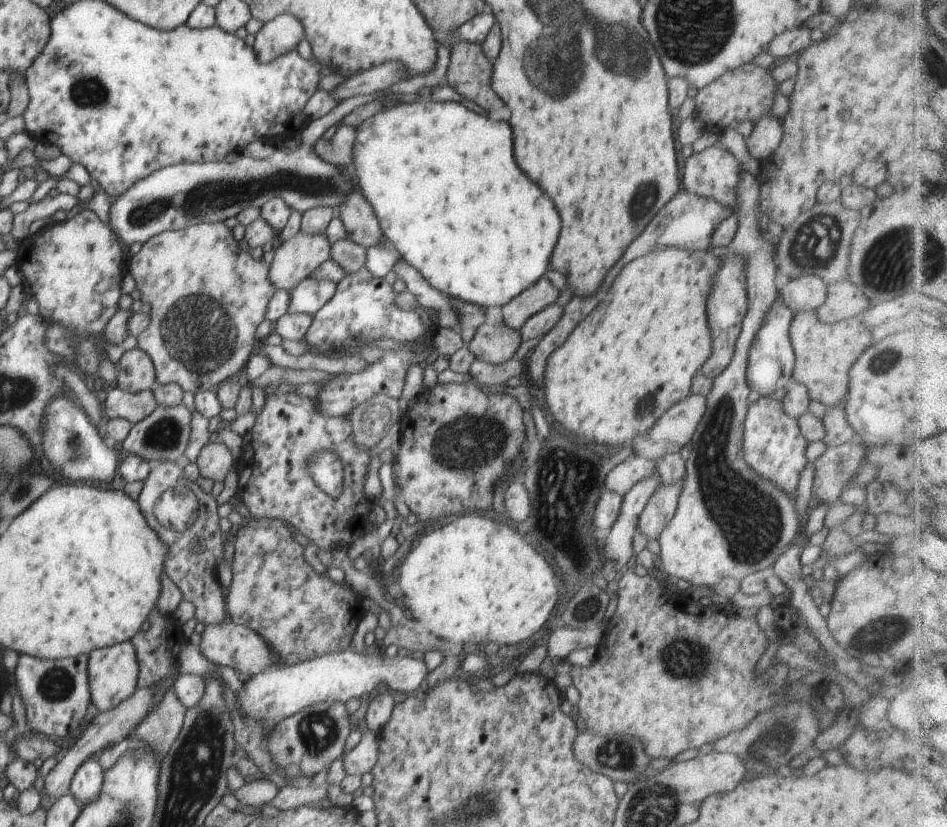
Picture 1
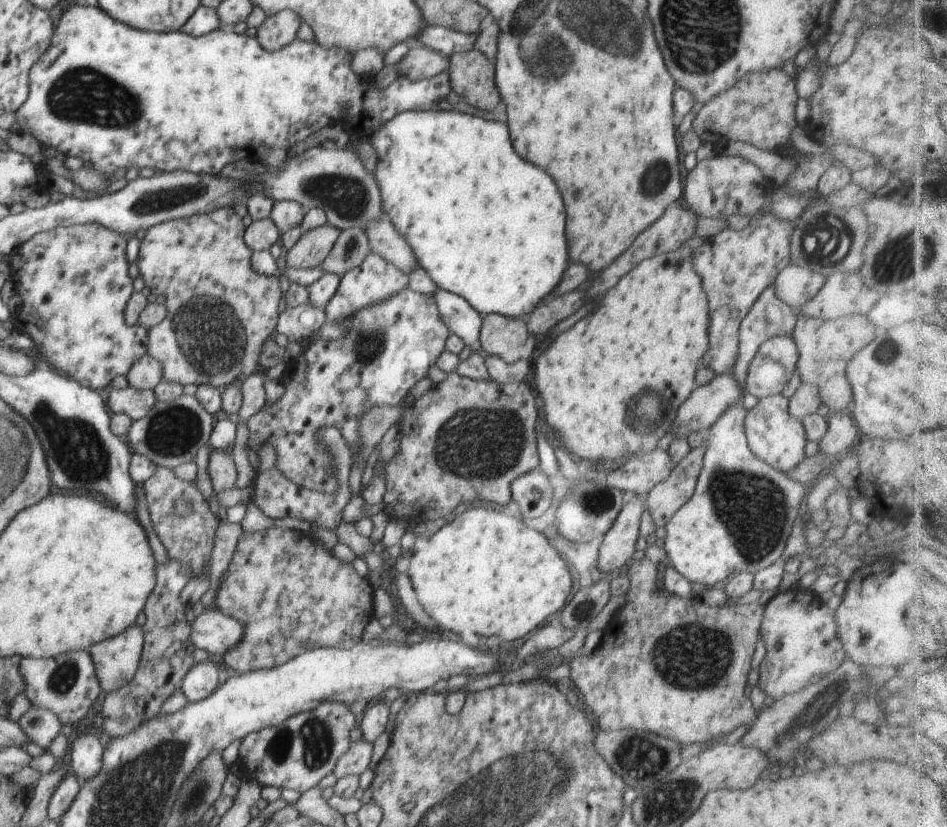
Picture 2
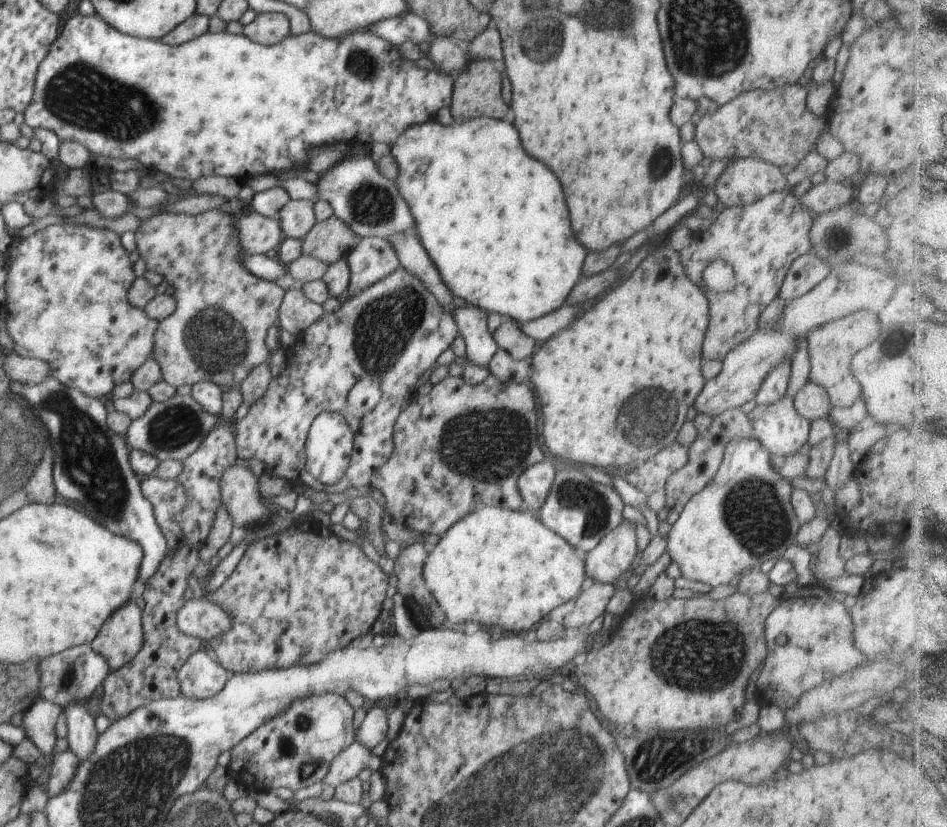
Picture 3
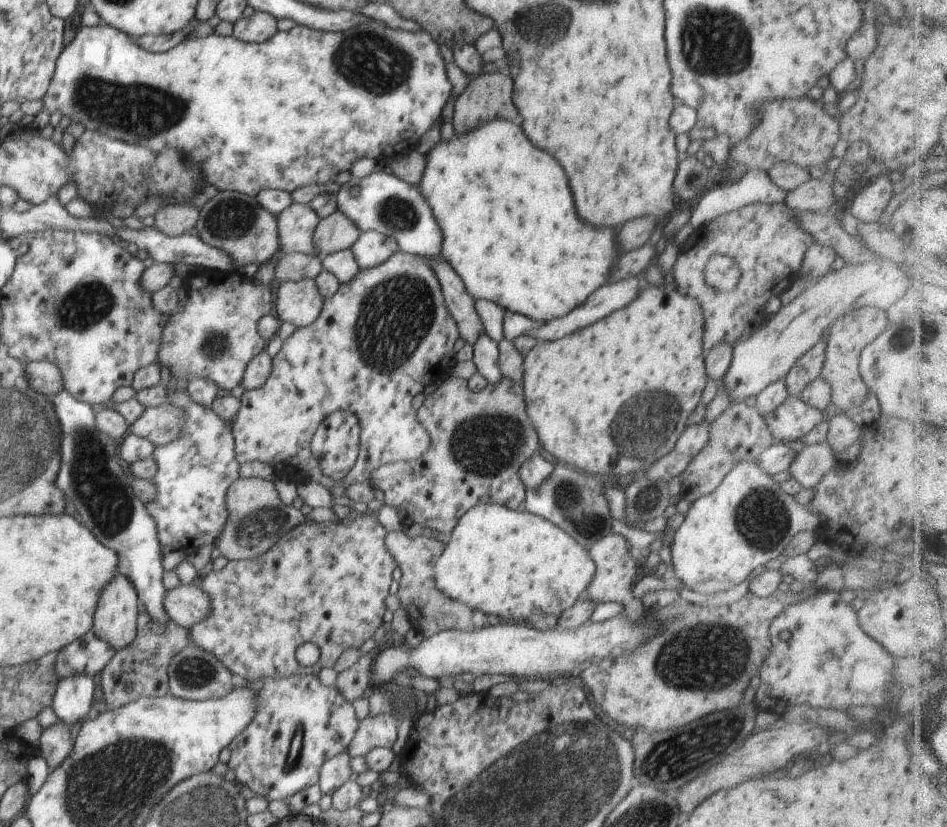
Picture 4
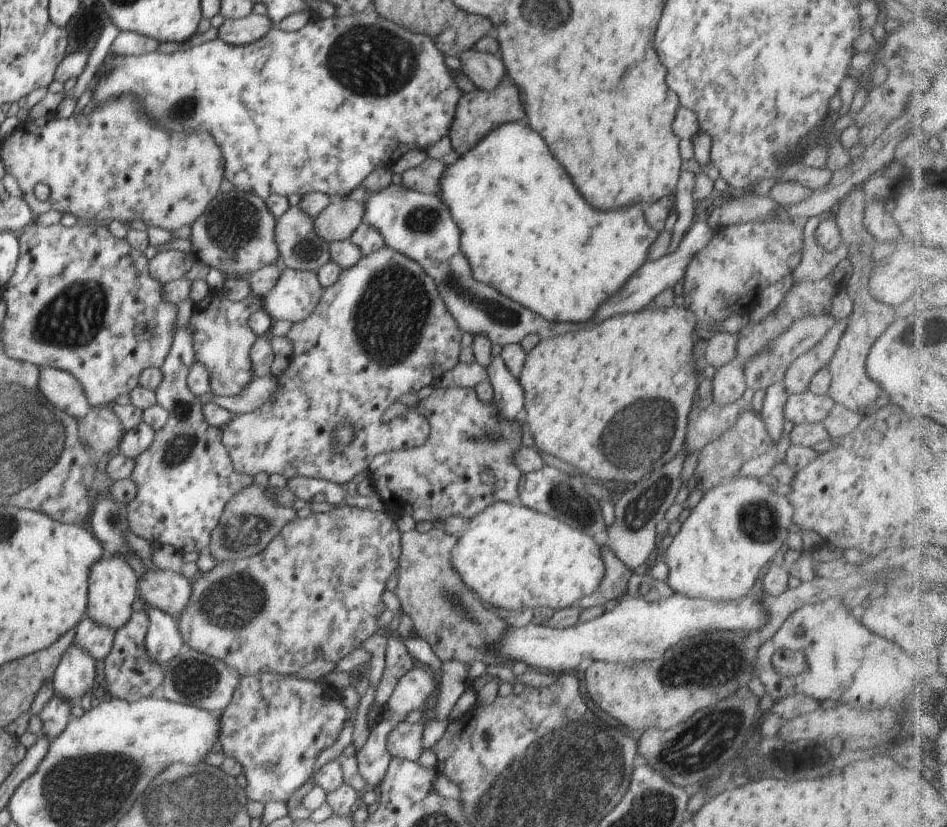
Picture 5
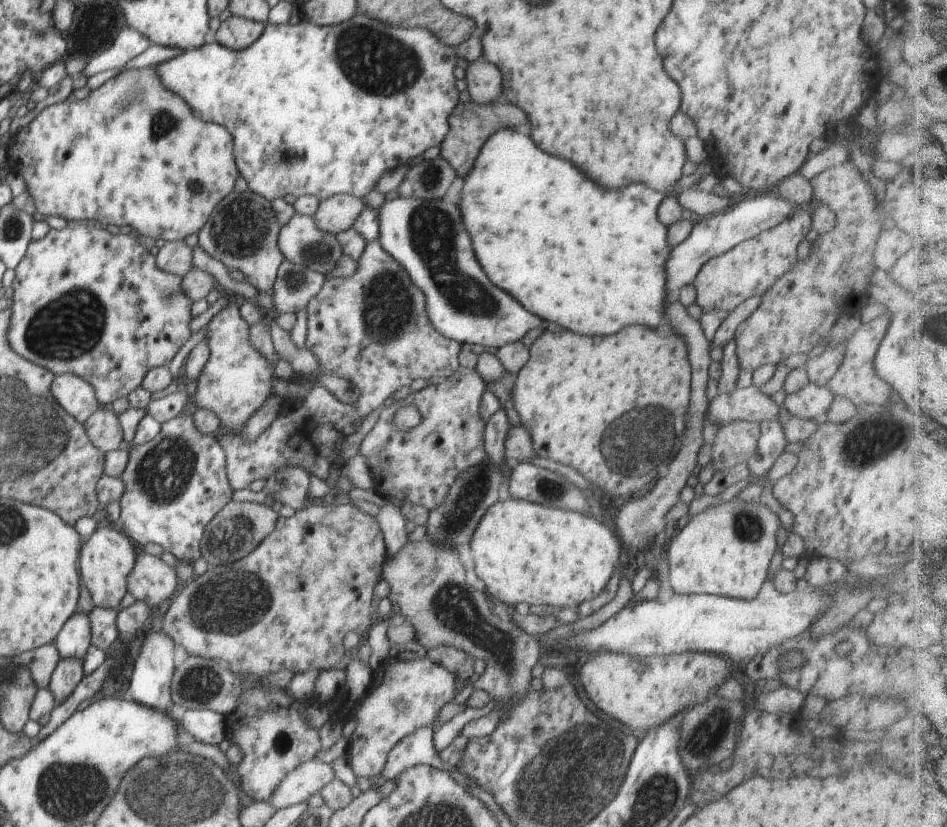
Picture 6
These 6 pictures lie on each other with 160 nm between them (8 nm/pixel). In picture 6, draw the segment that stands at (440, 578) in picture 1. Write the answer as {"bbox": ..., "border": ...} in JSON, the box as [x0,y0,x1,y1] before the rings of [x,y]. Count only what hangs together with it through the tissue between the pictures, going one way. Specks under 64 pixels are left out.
{"bbox":[470,500,621,609],"border":[[[498,500],[480,519],[470,540],[476,576],[486,584],[488,595],[511,608],[526,602],[556,609],[571,607],[599,597],[618,566],[621,544],[611,525],[576,511],[546,508],[530,501]]]}

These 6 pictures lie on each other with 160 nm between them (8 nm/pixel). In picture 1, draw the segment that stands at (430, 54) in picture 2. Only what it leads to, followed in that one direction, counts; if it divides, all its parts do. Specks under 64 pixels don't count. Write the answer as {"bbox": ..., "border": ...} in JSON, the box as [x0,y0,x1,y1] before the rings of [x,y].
{"bbox":[331,61,410,102],"border":[[[398,61],[384,63],[371,69],[356,73],[354,76],[346,77],[331,94],[340,102],[348,102],[348,98],[360,94],[374,94],[384,90],[401,79],[410,78],[407,76],[405,67]]]}

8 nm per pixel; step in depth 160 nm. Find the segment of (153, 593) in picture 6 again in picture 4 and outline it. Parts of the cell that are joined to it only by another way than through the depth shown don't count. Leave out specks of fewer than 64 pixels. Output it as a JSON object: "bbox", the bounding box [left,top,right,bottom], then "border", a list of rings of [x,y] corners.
{"bbox":[163,583,213,630],"border":[[[197,583],[180,584],[167,591],[163,607],[170,621],[189,630],[206,619],[213,609],[210,597]]]}

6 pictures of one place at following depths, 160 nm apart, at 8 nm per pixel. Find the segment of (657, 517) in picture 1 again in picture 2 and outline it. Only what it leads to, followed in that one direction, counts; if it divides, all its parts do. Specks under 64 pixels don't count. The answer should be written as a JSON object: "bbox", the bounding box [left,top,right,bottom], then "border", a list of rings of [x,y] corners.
{"bbox":[644,444,705,539],"border":[[[705,444],[692,449],[645,497],[644,503],[656,525],[655,535],[658,539],[665,537],[666,523],[694,494],[702,470],[704,453]]]}

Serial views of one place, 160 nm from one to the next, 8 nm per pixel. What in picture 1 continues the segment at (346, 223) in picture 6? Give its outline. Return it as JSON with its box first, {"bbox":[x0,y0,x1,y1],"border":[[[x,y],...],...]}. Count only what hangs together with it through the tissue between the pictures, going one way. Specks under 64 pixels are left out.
{"bbox":[269,231,331,292],"border":[[[298,231],[276,248],[274,259],[269,263],[269,281],[273,283],[276,290],[290,292],[299,282],[310,277],[324,261],[330,258],[331,246],[326,234],[309,235]]]}

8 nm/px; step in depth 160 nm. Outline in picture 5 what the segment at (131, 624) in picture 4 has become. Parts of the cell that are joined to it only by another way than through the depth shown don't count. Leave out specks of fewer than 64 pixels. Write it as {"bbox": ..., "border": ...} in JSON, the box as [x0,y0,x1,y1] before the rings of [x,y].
{"bbox":[86,554,139,632],"border":[[[105,554],[97,563],[93,563],[89,572],[89,593],[86,610],[86,618],[92,619],[92,622],[100,626],[110,627],[114,632],[122,628],[132,616],[132,602],[136,600],[139,592],[139,578],[135,570],[126,562],[126,559],[120,555]]]}

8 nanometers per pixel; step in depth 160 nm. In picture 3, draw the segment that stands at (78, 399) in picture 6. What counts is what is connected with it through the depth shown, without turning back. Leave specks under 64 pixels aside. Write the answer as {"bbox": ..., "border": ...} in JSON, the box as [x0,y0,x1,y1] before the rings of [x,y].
{"bbox":[4,351,52,386],"border":[[[9,351],[4,362],[4,372],[12,381],[32,386],[44,382],[48,376],[51,376],[52,370],[42,360],[19,356],[14,351]]]}

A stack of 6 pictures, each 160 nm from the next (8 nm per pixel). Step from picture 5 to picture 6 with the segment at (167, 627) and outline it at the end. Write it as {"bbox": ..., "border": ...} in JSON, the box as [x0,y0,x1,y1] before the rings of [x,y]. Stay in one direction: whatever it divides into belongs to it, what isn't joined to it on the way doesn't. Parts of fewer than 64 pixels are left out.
{"bbox":[127,628,179,717],"border":[[[146,628],[142,633],[142,642],[138,658],[134,662],[131,683],[127,697],[152,708],[164,711],[171,717],[179,717],[177,708],[171,699],[170,685],[173,677],[175,642],[162,630],[154,632]]]}

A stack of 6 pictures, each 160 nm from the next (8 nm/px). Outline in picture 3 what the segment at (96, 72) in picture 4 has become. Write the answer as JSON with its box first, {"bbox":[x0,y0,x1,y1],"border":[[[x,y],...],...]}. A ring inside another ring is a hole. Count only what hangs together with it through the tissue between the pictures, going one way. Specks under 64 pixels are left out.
{"bbox":[23,13,455,206],"border":[[[78,13],[64,24],[60,36],[52,44],[52,50],[48,52],[48,56],[40,64],[38,74],[36,74],[32,102],[23,113],[24,121],[31,129],[50,130],[56,134],[60,142],[78,142],[78,144],[85,146],[91,155],[108,156],[108,158],[126,156],[126,158],[140,162],[148,170],[163,172],[175,180],[180,178],[194,182],[203,176],[235,178],[242,184],[237,198],[242,200],[244,204],[251,206],[255,192],[247,185],[247,182],[259,175],[274,174],[278,178],[286,178],[293,177],[296,170],[306,170],[303,167],[304,164],[315,156],[312,154],[312,150],[310,150],[310,154],[306,154],[306,150],[310,146],[332,144],[336,140],[344,140],[344,142],[352,142],[352,140],[372,142],[372,140],[376,140],[374,144],[382,142],[382,144],[394,146],[396,140],[400,138],[400,134],[404,134],[410,126],[420,126],[424,122],[434,120],[441,108],[451,105],[454,79],[455,76],[446,73],[419,68],[415,61],[400,55],[396,44],[390,44],[390,42],[370,34],[367,30],[356,30],[356,33],[348,34],[344,38],[324,38],[316,32],[309,31],[306,34],[300,34],[300,36],[286,36],[284,40],[280,40],[274,45],[260,45],[248,40],[244,35],[227,34],[226,32],[212,34],[207,31],[189,42],[170,46],[160,39],[148,40],[121,34],[116,28],[109,26],[102,18],[99,18],[96,13],[90,17]],[[146,124],[148,124],[148,158],[146,158]]]}

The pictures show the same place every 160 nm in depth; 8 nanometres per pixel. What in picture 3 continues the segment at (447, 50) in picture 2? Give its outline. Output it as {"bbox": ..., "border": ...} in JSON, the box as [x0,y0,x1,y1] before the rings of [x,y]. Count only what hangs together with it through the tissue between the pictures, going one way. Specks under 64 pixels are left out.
{"bbox":[367,11,436,46],"border":[[[410,11],[402,16],[384,18],[372,26],[368,26],[367,31],[396,46],[400,46],[408,40],[419,46],[422,42],[430,42],[434,37],[436,38],[431,34],[427,20],[420,18],[419,15],[411,14]]]}

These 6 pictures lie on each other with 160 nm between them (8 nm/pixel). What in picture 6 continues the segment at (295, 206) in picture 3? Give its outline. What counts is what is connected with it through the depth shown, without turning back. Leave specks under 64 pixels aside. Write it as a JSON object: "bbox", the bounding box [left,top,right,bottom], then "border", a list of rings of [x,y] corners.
{"bbox":[277,212,345,279],"border":[[[295,212],[290,217],[290,220],[283,227],[281,227],[277,239],[278,239],[278,246],[279,246],[280,252],[283,254],[283,257],[286,260],[289,260],[290,262],[293,262],[296,264],[302,264],[308,267],[308,269],[312,271],[329,276],[330,279],[334,278],[331,276],[331,271],[336,266],[336,263],[338,262],[338,260],[345,259],[342,249],[338,244],[337,235],[333,235],[332,233],[322,232],[316,226],[315,220],[311,216],[306,216]]]}

